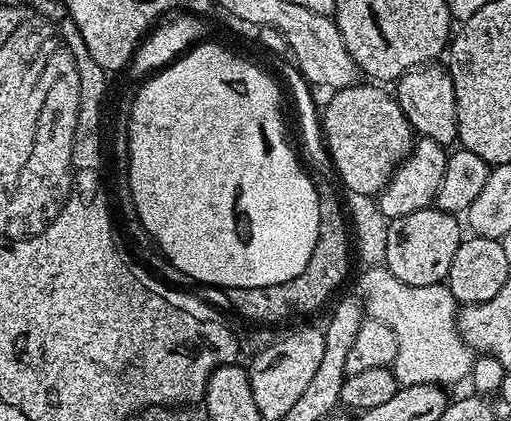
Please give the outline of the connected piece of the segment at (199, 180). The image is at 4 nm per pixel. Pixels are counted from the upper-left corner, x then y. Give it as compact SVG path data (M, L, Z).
M207 39L194 44L182 56L158 72L152 73L138 86L140 89L136 91L135 102L131 105L131 122L126 122L125 125L125 172L131 188L131 201L137 207L144 234L148 238L151 236L159 244L160 251L167 256L168 263L177 272L184 273L203 285L220 285L220 290L223 291L237 287L264 289L277 283L289 283L289 279L297 279L297 275L305 271L309 255L313 255L313 247L317 247L320 190L315 189L310 175L303 170L304 162L296 146L287 142L287 125L283 122L283 101L279 98L281 85L275 77L274 79L261 66L254 65L253 62L238 57L233 50L226 49L223 45L214 45L211 39Z

